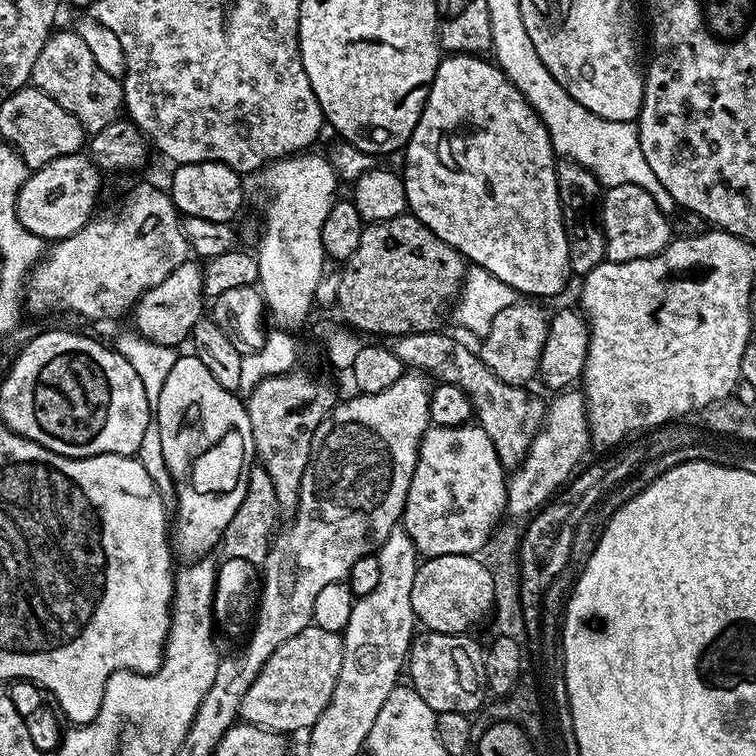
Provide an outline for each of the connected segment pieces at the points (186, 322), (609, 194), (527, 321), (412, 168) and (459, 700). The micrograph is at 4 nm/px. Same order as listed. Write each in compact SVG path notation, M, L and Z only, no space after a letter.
M189 258L185 264L178 266L178 270L166 274L166 278L162 278L162 282L158 282L158 286L154 286L150 290L146 290L146 294L142 294L142 298L134 309L134 315L136 315L135 331L150 342L176 348L180 346L183 340L185 343L191 337L194 326L205 315L206 304L204 308L204 303L206 303L204 294L204 269L195 259Z
M614 184L611 185L604 192L604 201L600 203L600 213L602 214L602 226L604 227L604 237L606 238L606 250L604 251L605 257L614 262L630 262L634 258L650 258L654 254L658 254L663 248L667 246L671 240L674 239L674 231L668 225L668 220L666 217L665 209L658 206L658 202L654 202L654 198L650 198L650 194L646 194L646 190L642 190L642 186L630 186L629 184Z
M524 298L506 306L506 310L501 310L494 322L490 322L490 330L479 341L478 351L482 362L486 362L486 366L490 366L490 370L502 378L502 382L524 386L529 383L527 380L537 379L550 319L550 312L540 304L543 303Z
M448 54L443 57L434 74L434 82L428 91L428 97L424 103L422 114L418 118L418 126L414 126L412 137L409 138L406 147L403 149L404 168L402 175L406 186L406 198L411 215L416 216L428 229L442 242L454 246L465 261L471 262L477 268L485 268L494 278L502 278L506 286L510 286L518 294L523 294L528 298L544 298L540 296L556 296L568 284L568 276L573 275L568 257L568 247L566 246L566 230L564 229L564 219L560 209L560 199L558 198L558 182L556 181L557 155L552 151L550 134L538 118L538 114L522 98L518 86L506 78L504 71L499 68L491 59L484 56L457 56Z
M421 631L412 637L412 646L408 650L406 661L406 676L410 686L435 712L462 712L473 714L485 703L486 666L484 665L485 649L480 648L471 635L456 635L454 633L436 633Z

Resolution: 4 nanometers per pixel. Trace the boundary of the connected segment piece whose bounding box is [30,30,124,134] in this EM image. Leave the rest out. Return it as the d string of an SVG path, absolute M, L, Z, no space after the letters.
M74 30L53 31L46 46L42 46L42 54L38 54L34 62L30 84L78 118L85 133L93 134L104 130L106 126L121 119L124 108L123 83L117 77L106 74L106 70L102 70L102 66L94 62L94 54L90 54L86 42L82 42L82 38Z

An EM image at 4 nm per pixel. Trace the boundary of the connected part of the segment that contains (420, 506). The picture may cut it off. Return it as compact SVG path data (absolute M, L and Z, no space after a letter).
M479 424L430 426L420 439L402 527L421 557L473 555L501 523L508 506L508 476L494 442Z

